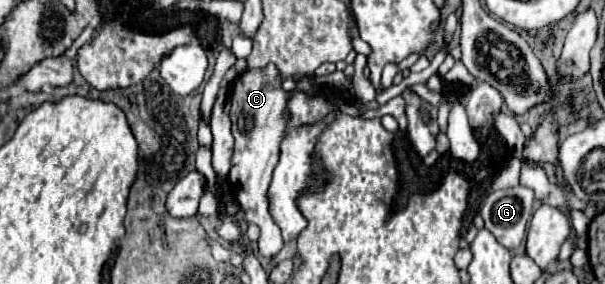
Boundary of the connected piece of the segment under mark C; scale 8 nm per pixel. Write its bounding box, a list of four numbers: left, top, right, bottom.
[228,65,290,259]

